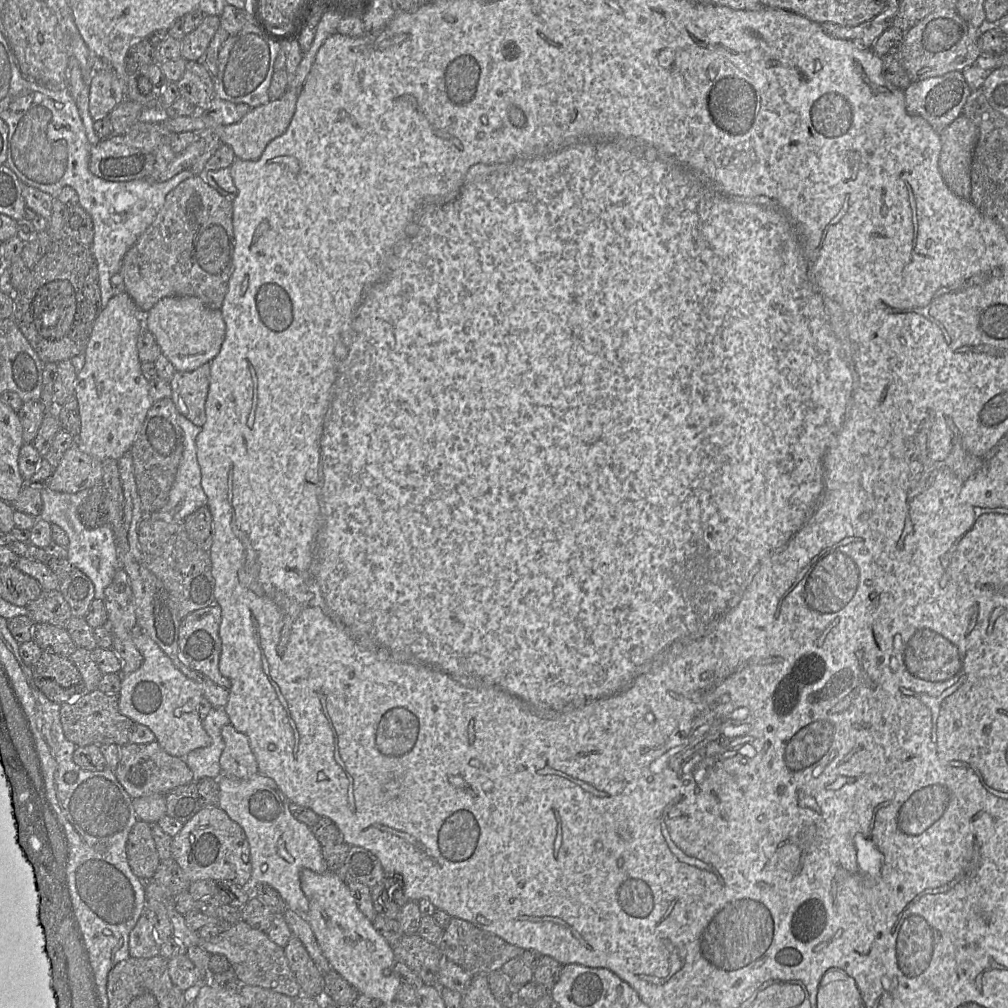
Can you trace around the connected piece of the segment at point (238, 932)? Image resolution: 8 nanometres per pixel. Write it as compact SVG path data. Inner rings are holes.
M243 920L233 924L230 929L221 932L210 941L200 938L199 945L209 954L224 955L231 963L239 984L269 989L293 999L302 995L289 967L284 948L275 944L266 932L252 928Z

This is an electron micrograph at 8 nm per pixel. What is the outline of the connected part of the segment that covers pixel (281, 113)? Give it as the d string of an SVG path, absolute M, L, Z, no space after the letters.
M287 89L277 100L270 100L267 104L251 108L237 123L218 127L215 130L222 144L232 148L236 159L246 161L258 160L266 146L275 138L281 136L288 128L295 112L300 89Z

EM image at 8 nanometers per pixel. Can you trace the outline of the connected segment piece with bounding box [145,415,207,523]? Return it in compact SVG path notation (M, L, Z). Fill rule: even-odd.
M178 415L177 422L183 431L184 450L168 502L160 511L145 515L167 523L183 522L188 515L207 505L196 450L196 437L201 427L182 415Z

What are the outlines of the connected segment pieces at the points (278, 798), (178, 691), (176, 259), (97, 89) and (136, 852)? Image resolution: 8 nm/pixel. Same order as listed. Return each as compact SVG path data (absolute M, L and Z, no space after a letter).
M257 774L240 780L221 775L218 783L218 806L243 828L250 846L252 875L241 887L253 896L257 885L268 884L280 894L287 909L305 916L308 900L301 888L301 871L309 869L319 874L329 871L319 841L305 823L293 817L289 811L291 802L271 778Z
M137 625L133 628L133 642L144 662L136 671L122 675L118 695L120 712L135 723L147 726L155 734L159 745L172 756L184 758L195 749L209 746L212 739L204 729L198 711L204 697L202 687L181 672L160 646Z
M194 175L166 196L153 223L126 252L120 269L126 292L140 310L148 312L165 297L194 296L211 309L221 309L233 272L232 201L210 186L203 177Z
M113 70L93 74L89 87L89 112L94 121L108 117L124 99L124 83Z
M138 820L129 833L126 854L133 873L144 882L153 880L160 857L152 836L151 825Z

